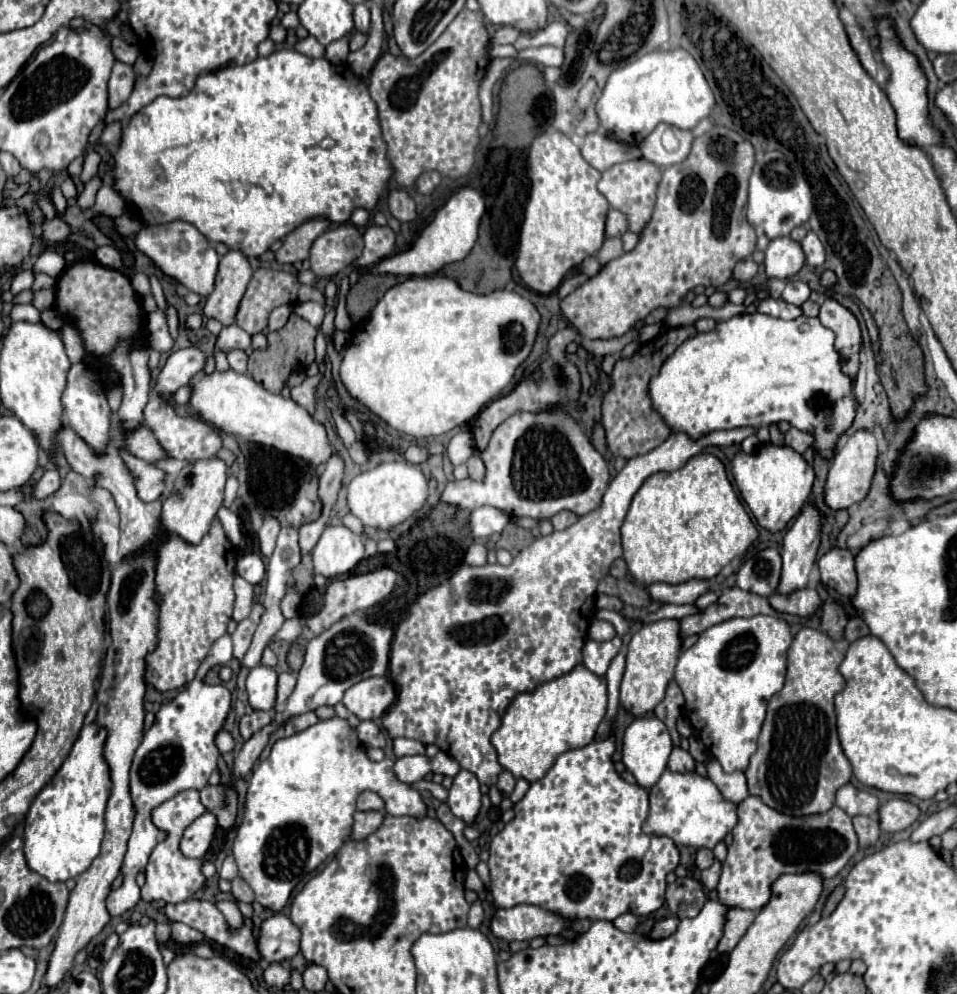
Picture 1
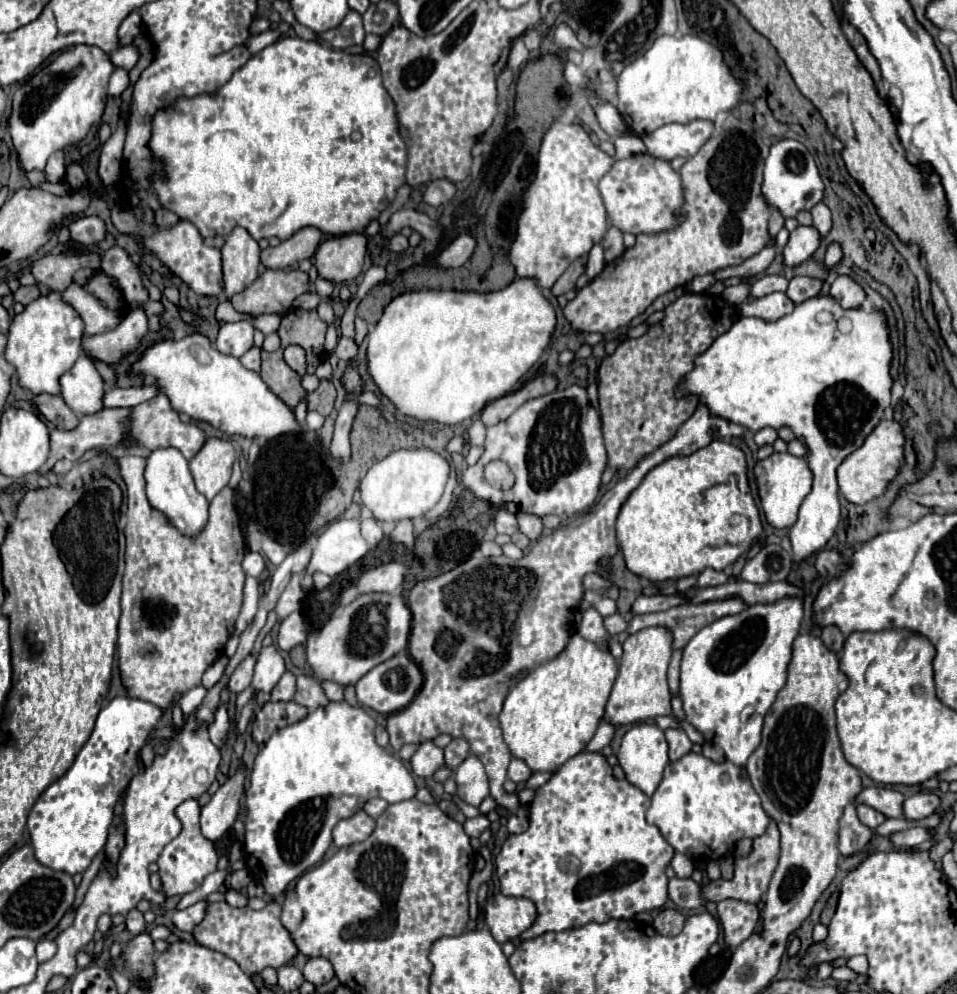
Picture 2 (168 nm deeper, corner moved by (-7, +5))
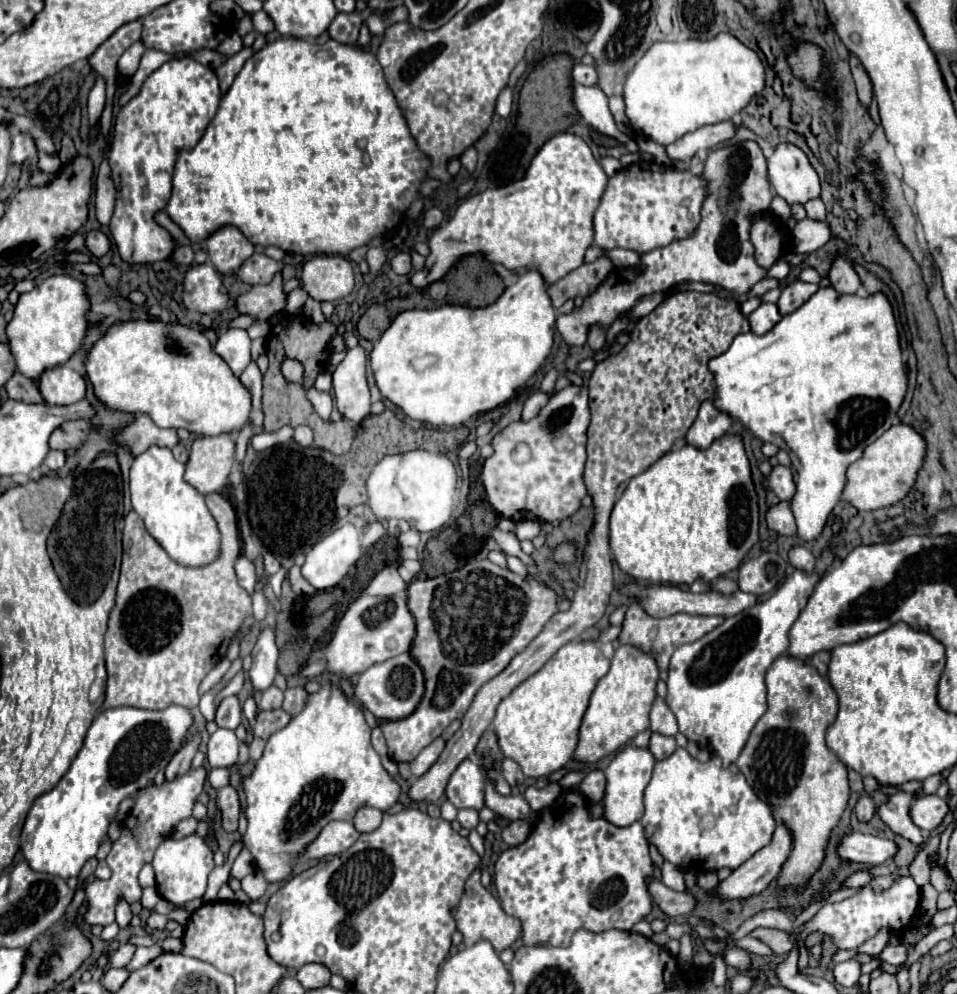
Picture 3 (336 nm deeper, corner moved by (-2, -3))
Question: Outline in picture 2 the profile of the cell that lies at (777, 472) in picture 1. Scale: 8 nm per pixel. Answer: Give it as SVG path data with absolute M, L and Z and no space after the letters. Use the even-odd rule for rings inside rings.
M774 452L766 460L756 462L754 476L758 482L758 494L762 500L762 510L766 514L766 520L774 528L790 528L798 520L798 508L802 500L810 494L812 488L812 472L804 458L796 458L788 452L778 454Z

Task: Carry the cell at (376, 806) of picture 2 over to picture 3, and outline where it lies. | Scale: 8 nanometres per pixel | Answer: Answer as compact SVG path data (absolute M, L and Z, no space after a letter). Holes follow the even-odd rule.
M361 808L355 818L353 818L353 824L359 832L373 832L379 824L381 824L381 818L383 818L383 812L377 810L377 808Z

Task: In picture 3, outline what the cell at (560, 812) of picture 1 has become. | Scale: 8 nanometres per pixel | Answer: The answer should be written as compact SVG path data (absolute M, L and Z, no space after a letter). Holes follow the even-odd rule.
M577 788L563 790L551 806L543 808L537 814L539 816L531 828L529 838L523 844L505 850L495 862L493 874L493 882L503 910L521 920L521 938L525 946L569 946L571 936L579 928L585 928L589 932L603 932L611 928L631 930L635 922L639 922L651 912L653 900L649 896L647 878L653 876L653 862L649 856L649 842L641 822L633 822L621 828L607 822L605 818L591 818L587 800ZM597 902L605 904L597 908Z

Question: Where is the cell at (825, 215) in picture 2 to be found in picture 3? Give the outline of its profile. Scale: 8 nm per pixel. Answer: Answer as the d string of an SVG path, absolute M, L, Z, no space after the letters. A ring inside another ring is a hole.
M819 198L809 200L809 204L805 204L805 210L807 210L807 218L817 220L817 222L825 220L825 206L823 206L823 202Z

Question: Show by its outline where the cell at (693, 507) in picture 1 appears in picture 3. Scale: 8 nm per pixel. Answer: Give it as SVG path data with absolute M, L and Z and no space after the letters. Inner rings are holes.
M723 436L707 450L683 444L661 456L661 460L627 484L627 490L613 506L609 528L615 562L635 580L651 584L693 584L695 580L711 582L735 570L759 540L757 492L751 482L751 468L741 438Z

